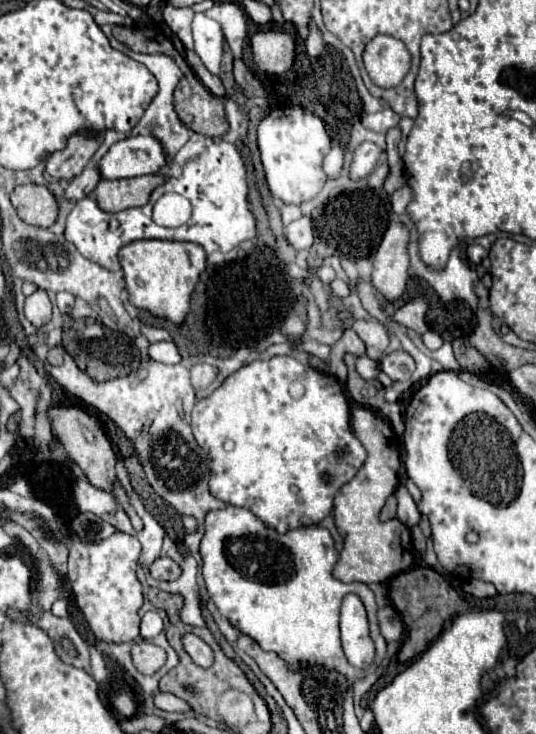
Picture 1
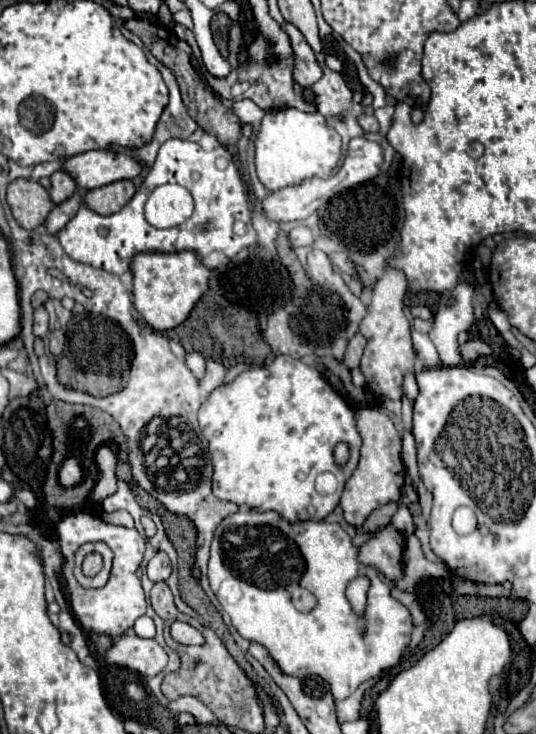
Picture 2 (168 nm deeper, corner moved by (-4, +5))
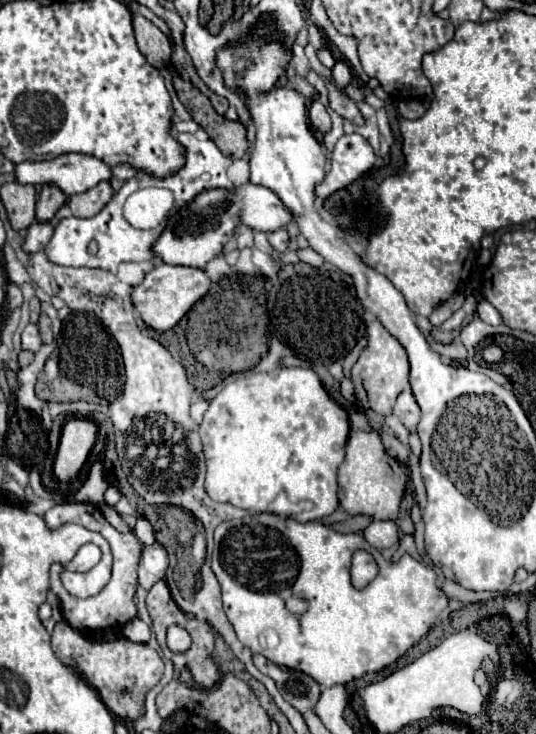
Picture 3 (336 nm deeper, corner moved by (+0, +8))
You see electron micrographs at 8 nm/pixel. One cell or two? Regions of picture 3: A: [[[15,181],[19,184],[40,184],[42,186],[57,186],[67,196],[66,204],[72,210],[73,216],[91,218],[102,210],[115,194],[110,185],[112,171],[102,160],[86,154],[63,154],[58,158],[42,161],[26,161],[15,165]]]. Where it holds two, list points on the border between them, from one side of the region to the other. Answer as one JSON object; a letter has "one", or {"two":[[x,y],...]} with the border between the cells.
{"A":{"two":[[109,181],[100,181],[88,189],[72,194],[68,198]]}}

